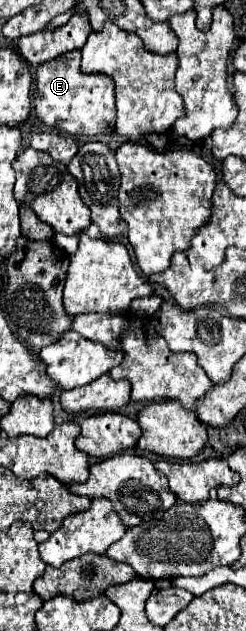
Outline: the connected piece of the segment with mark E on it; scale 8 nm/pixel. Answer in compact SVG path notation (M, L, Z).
M81 51L63 53L37 69L35 111L39 119L67 135L107 137L115 131L115 85L103 73L81 73Z

